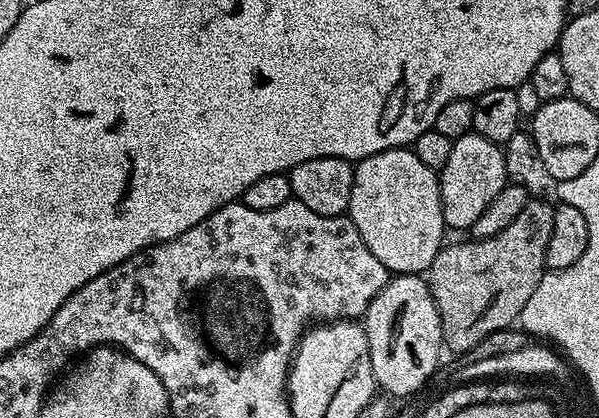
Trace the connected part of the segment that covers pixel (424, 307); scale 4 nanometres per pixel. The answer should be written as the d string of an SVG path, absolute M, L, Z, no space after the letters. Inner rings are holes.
M396 275L374 295L370 307L364 312L362 324L368 336L370 347L370 367L374 371L374 379L381 390L393 393L396 397L408 397L416 393L432 377L432 372L440 365L440 349L444 345L442 323L438 315L438 307L428 289L428 282L420 275Z

